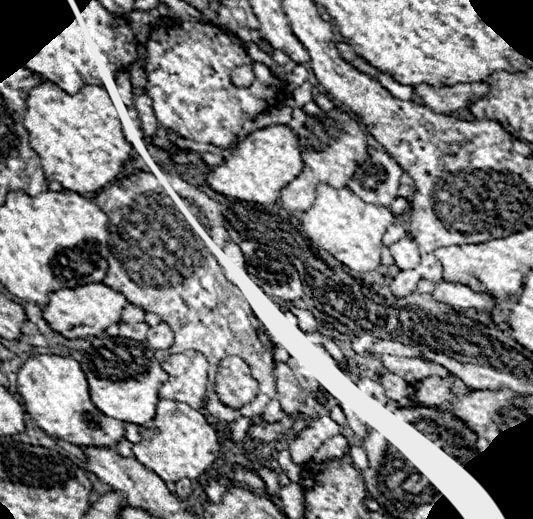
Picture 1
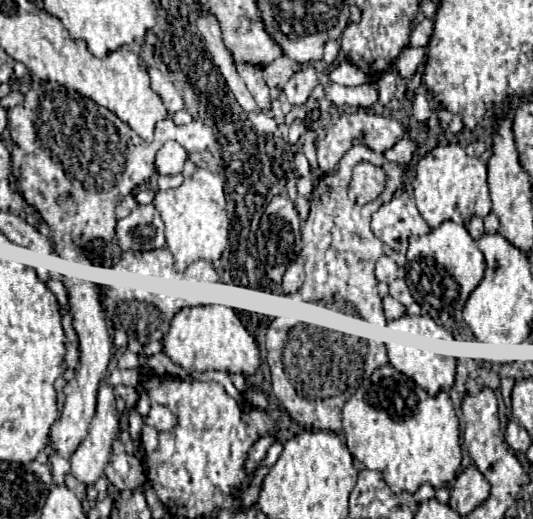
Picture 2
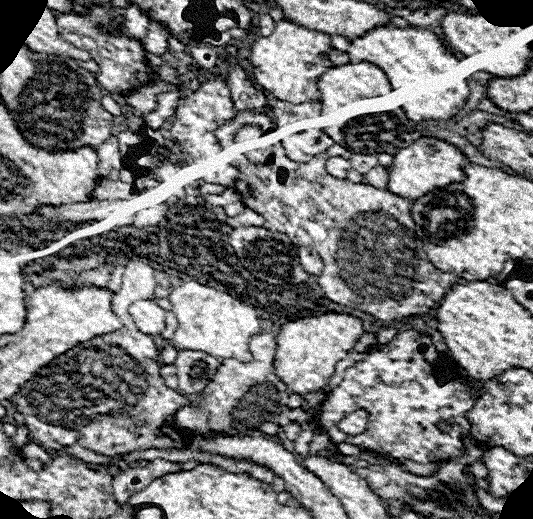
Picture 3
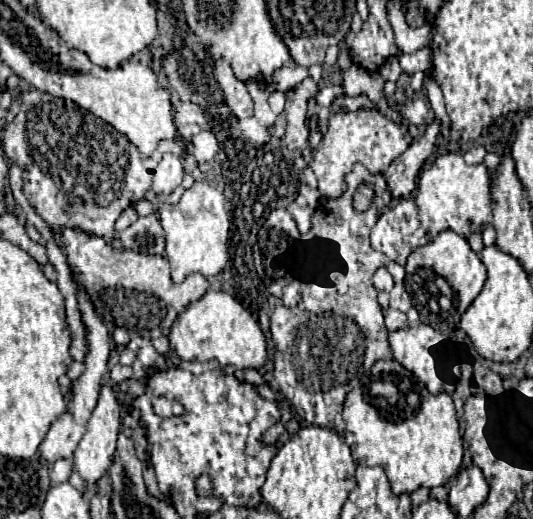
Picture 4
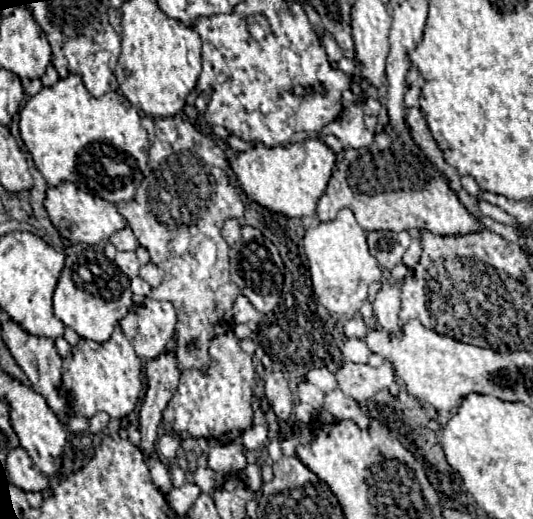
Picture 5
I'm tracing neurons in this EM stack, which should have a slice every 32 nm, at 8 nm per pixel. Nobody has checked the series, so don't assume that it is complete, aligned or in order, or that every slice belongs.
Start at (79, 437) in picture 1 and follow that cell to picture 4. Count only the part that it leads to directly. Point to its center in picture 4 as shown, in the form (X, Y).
(501, 323)

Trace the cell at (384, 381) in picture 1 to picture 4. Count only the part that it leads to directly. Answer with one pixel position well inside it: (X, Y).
(286, 79)

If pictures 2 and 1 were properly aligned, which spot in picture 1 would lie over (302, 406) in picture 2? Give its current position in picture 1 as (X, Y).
(141, 187)

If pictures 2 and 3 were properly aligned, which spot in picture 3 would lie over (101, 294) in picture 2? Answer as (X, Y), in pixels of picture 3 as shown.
(221, 425)

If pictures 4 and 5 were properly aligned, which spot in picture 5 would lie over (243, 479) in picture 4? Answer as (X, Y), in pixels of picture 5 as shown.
(222, 43)

